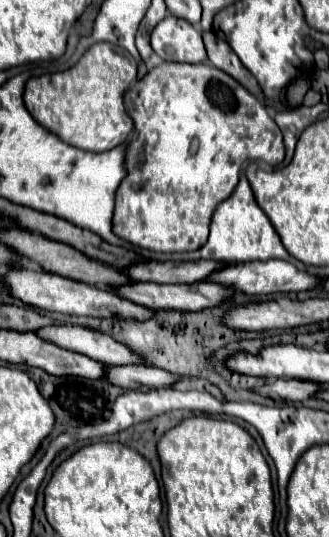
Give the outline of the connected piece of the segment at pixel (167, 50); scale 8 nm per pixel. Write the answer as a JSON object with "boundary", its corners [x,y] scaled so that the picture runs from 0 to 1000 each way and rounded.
{"boundary":[[[508,30],[465,52],[459,86],[483,108],[520,115],[605,119],[629,108],[611,60],[532,30]]]}

